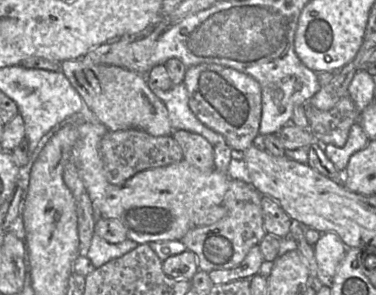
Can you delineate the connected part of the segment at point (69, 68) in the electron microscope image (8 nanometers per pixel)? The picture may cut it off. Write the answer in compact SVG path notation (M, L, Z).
M66 60L60 70L81 96L84 105L110 131L138 129L153 136L171 136L174 131L166 106L153 93L145 75L110 65L94 64L89 60Z

